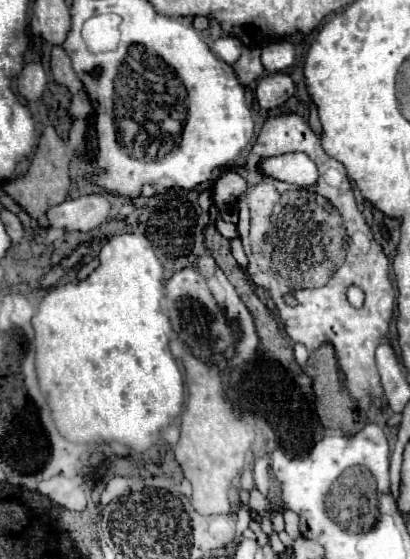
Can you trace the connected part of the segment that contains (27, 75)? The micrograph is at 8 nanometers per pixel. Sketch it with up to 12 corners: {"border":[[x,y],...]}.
{"border":[[30,62],[18,76],[18,92],[38,100],[46,88],[42,64]]}

